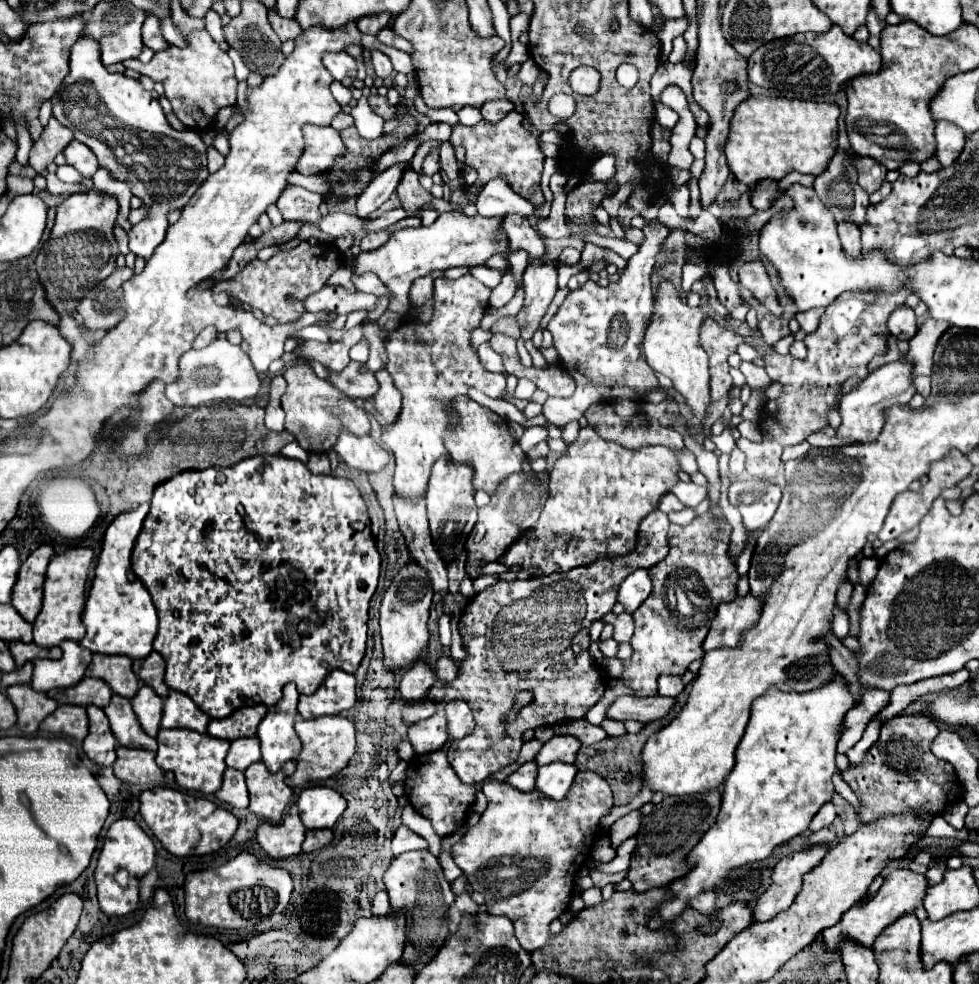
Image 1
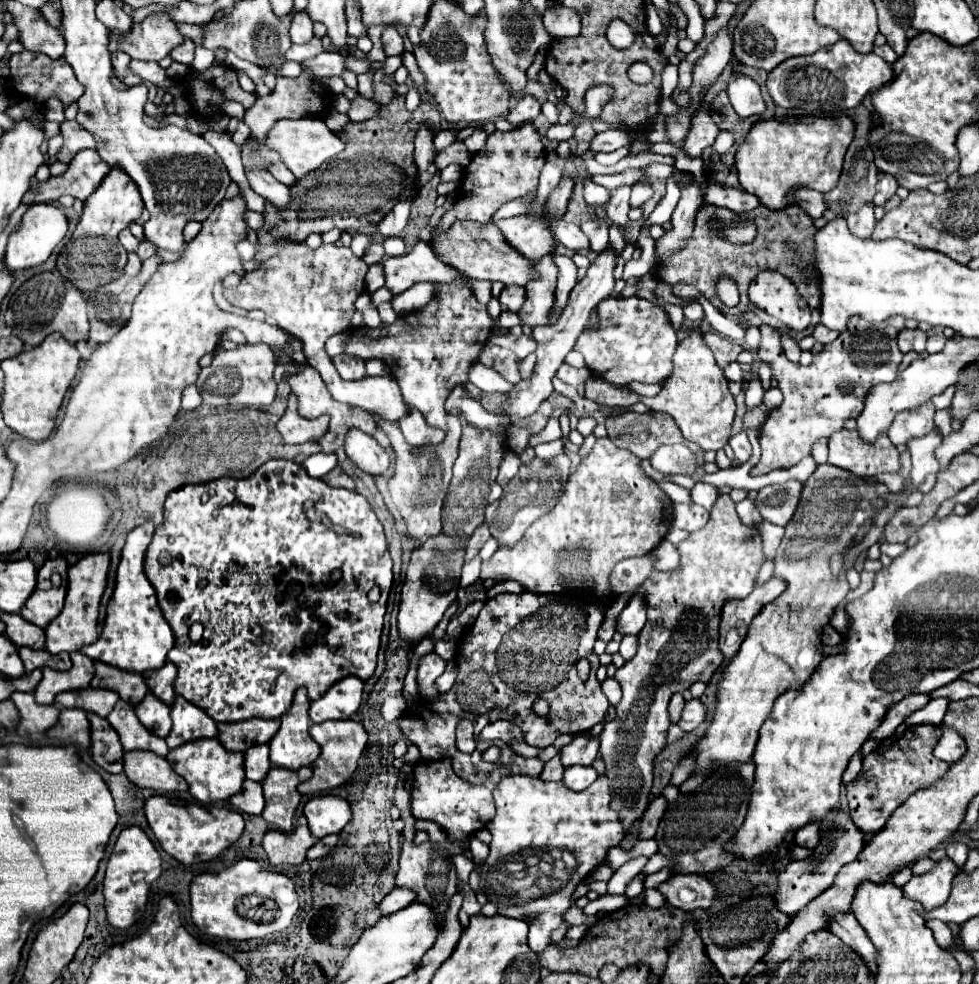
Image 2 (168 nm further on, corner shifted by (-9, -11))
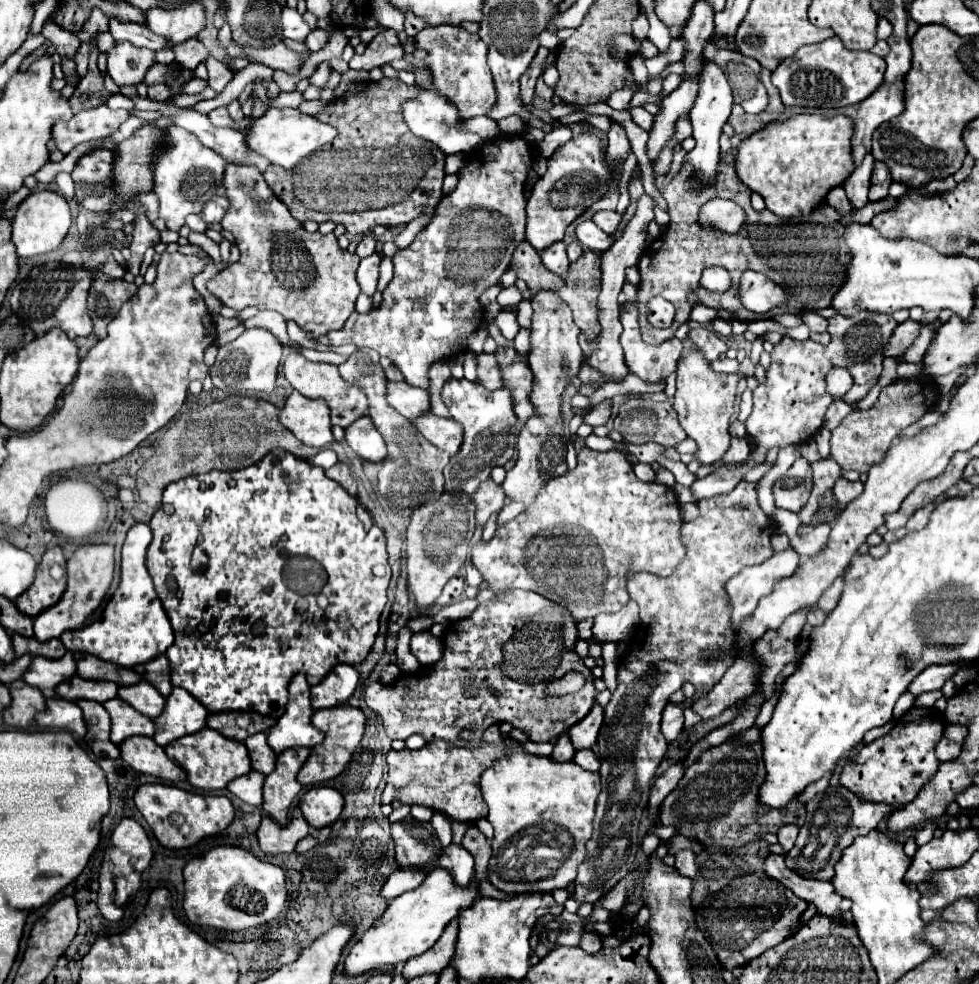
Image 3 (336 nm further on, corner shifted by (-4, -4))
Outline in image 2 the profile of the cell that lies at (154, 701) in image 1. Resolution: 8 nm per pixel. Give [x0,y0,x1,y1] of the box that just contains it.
[135,693,171,739]

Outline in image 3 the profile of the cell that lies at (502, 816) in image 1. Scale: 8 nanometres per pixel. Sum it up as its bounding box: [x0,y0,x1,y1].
[480,738,600,894]

